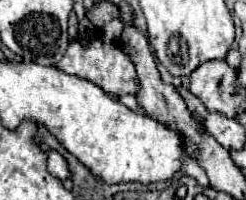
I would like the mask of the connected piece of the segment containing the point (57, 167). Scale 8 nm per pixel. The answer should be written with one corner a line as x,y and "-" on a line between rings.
49,151
49,165
47,165
47,169
49,169
51,175
55,175
61,181
71,177
71,171
69,171
69,165
67,165
65,157
61,153
57,153
57,151

